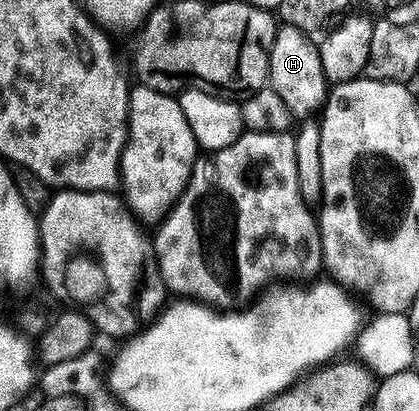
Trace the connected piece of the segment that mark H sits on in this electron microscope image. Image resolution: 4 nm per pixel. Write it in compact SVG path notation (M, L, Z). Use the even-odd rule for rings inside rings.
M289 24L277 27L274 46L270 50L268 84L286 102L293 118L312 118L323 109L330 85L322 70L322 58L317 41Z

